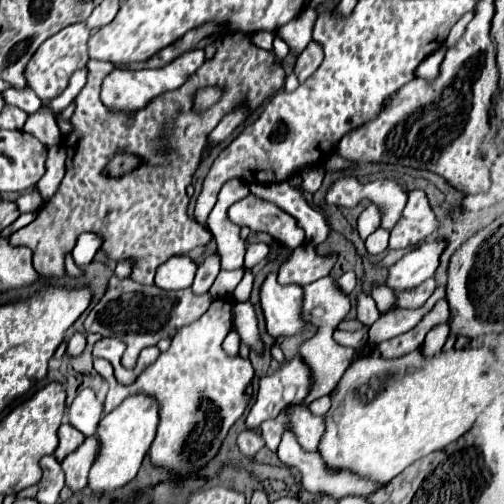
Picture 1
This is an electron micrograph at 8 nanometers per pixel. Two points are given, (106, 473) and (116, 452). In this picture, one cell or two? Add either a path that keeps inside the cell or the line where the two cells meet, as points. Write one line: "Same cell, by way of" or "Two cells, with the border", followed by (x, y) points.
Same cell, by way of (108, 463)

